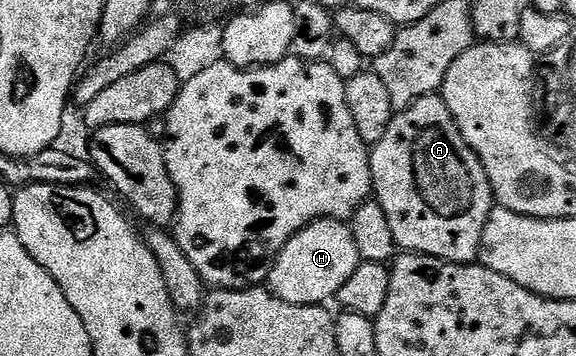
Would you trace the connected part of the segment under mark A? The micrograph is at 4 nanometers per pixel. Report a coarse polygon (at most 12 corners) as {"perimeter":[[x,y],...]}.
{"perimeter":[[439,95],[369,162],[402,250],[468,265],[495,208]]}

